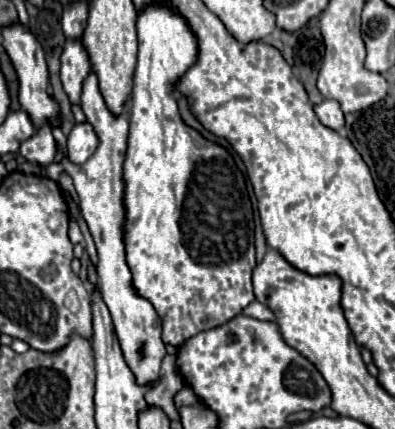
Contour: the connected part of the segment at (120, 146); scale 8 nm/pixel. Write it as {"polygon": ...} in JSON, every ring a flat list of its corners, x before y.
{"polygon":[[89,72,89,76,83,80,83,90,81,90,81,108,89,120,89,124,95,128,101,144,97,152,83,164,78,166,70,162,65,157,60,163,51,163,43,168,43,173,52,180,57,181,62,172,66,172,73,178,73,186,79,196,79,206,81,214,89,226,89,232,93,236,95,248,97,248,97,274,99,274,99,286,103,292,103,300,111,312,115,334,119,338,123,356,133,370,137,384,149,384,155,382,159,376,159,366,165,352,165,344,161,340,161,318,157,316,155,308,151,306,149,300,137,294,133,288,133,274,129,272,129,266,125,264,125,242,123,242,123,232,125,232,125,202,123,202,123,192,125,192,125,182,123,182,123,160,125,160,125,150,127,150,127,134,129,134,129,114,113,114,101,92,99,92,99,82,97,74]]}

